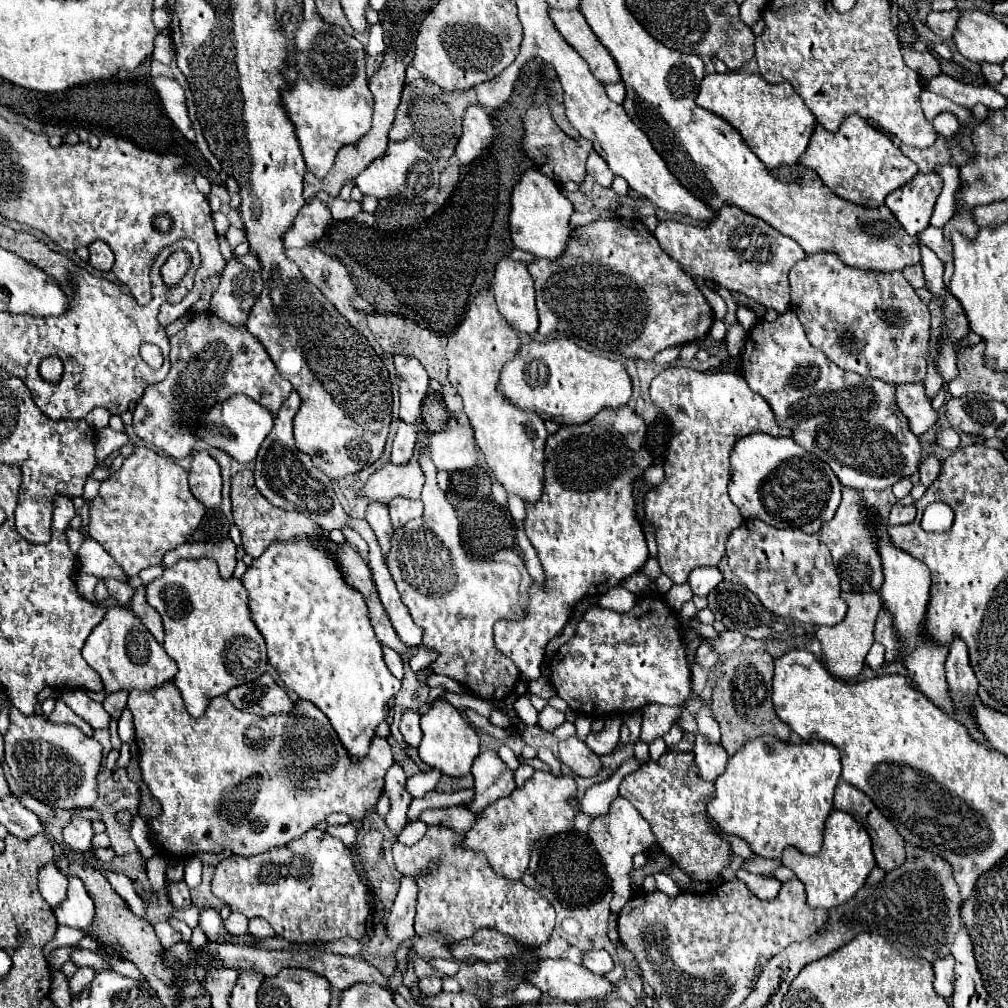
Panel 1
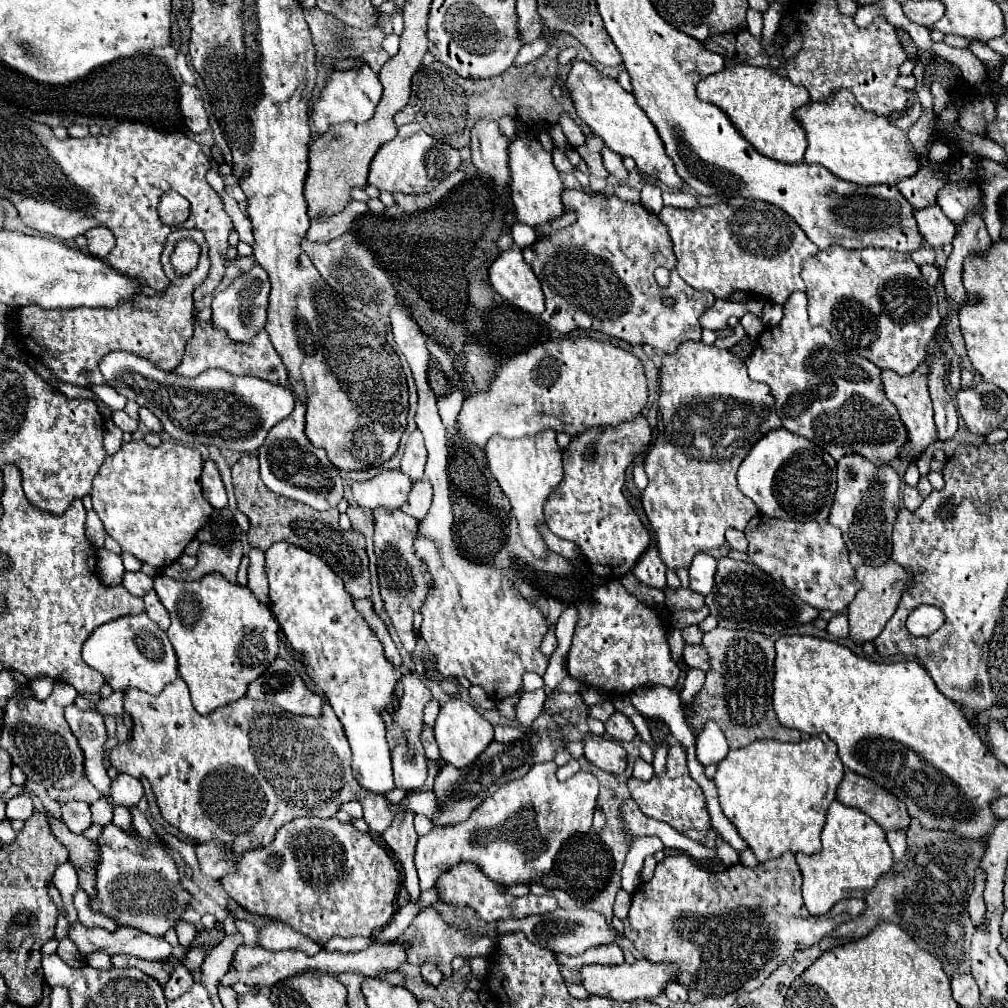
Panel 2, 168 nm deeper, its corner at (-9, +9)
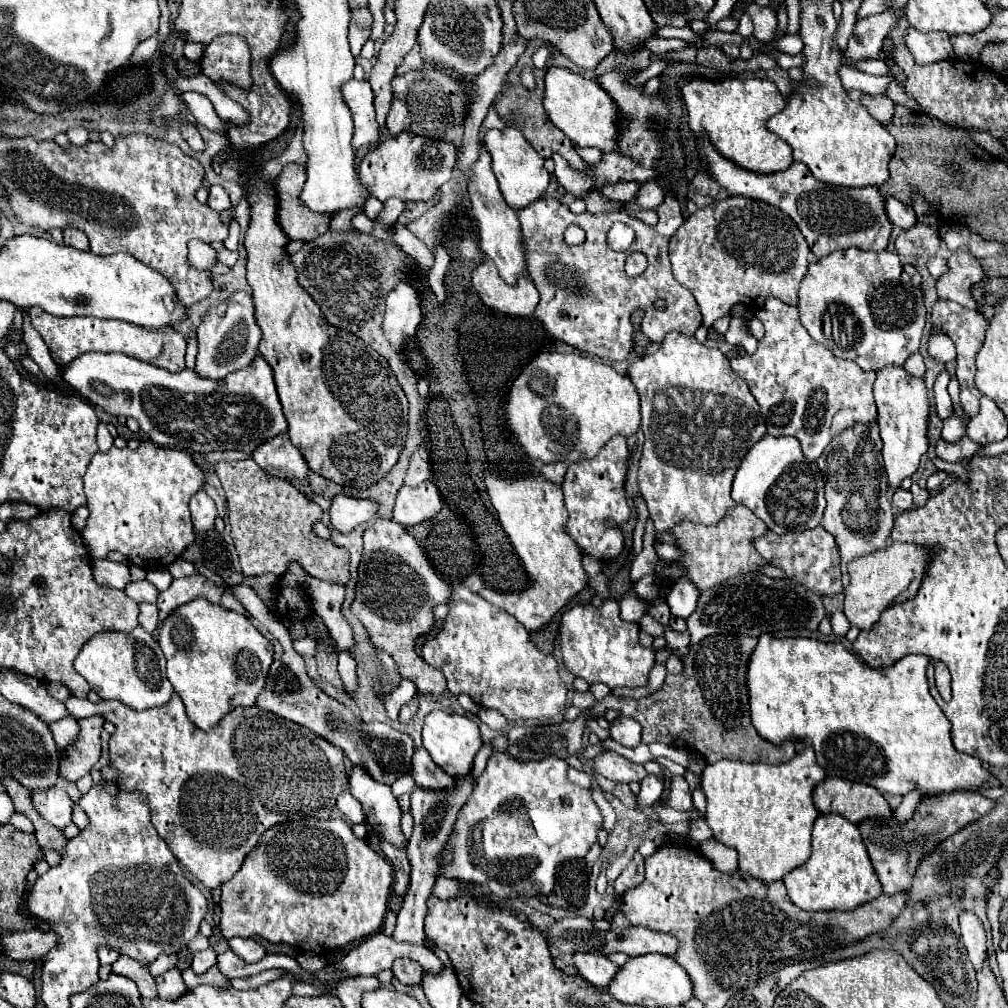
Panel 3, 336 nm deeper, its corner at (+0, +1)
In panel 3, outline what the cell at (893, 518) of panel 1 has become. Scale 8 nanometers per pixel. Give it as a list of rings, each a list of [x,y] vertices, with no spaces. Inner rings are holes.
[[[903,488],[895,490],[893,502],[895,502],[895,506],[897,506],[899,510],[909,510],[909,508],[911,508],[911,492],[909,492],[909,490],[903,490]]]

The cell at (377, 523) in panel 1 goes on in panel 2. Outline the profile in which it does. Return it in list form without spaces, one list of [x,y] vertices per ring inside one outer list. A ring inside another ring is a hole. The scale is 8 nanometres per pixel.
[[[376,508],[374,510],[376,530],[374,530],[374,552],[378,558],[378,578],[380,578],[380,594],[386,604],[386,610],[392,618],[392,624],[402,640],[402,646],[412,652],[416,646],[416,636],[412,632],[412,616],[416,610],[422,608],[426,592],[428,592],[428,574],[420,560],[414,556],[412,544],[418,534],[418,522],[404,514],[402,510],[390,508]]]

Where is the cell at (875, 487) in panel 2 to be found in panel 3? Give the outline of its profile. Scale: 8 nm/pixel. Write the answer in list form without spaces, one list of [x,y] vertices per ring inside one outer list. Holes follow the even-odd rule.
[[[857,422],[851,428],[835,434],[823,454],[815,460],[825,480],[827,508],[823,514],[823,528],[837,540],[841,552],[841,568],[853,558],[883,550],[891,542],[893,512],[887,500],[887,476],[883,474],[879,424]]]

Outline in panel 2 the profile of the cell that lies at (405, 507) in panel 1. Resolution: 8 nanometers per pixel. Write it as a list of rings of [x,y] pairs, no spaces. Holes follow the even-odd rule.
[[[416,480],[412,486],[412,492],[406,500],[406,504],[400,508],[402,512],[414,516],[416,520],[422,520],[432,504],[432,486],[428,480]]]

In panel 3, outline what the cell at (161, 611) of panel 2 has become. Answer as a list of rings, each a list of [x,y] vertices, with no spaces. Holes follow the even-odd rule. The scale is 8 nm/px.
[[[141,604],[139,624],[151,634],[157,628],[157,606],[155,604]]]

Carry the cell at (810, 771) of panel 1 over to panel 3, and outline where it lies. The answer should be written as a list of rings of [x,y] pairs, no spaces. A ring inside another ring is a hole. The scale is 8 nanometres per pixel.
[[[805,748],[785,764],[749,764],[719,760],[707,764],[701,788],[707,800],[705,820],[715,840],[737,850],[743,878],[759,878],[769,884],[801,866],[811,854],[811,828],[819,812],[813,806],[813,788],[825,772],[815,762],[815,752]]]

